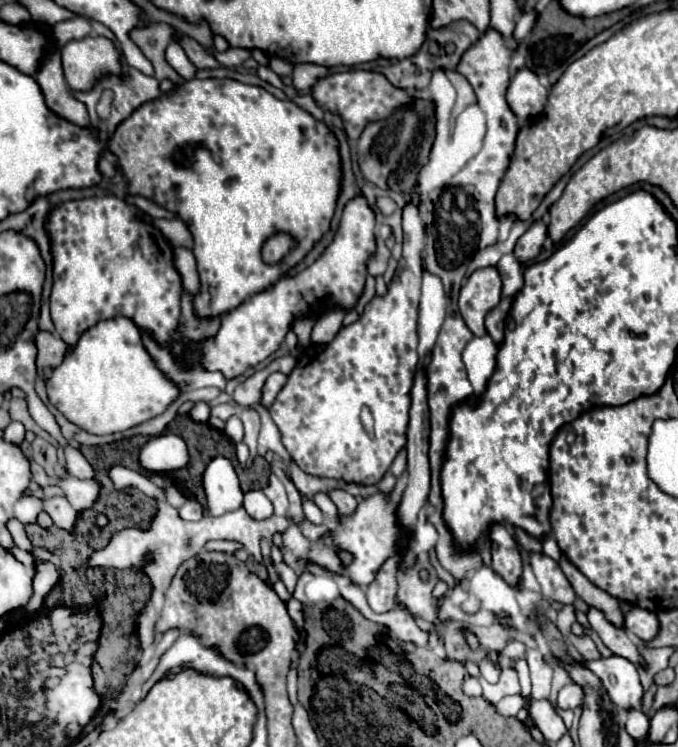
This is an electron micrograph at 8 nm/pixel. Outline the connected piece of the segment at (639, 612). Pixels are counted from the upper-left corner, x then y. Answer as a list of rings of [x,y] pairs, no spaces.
[[[633,607],[627,615],[625,615],[625,629],[633,635],[637,635],[643,641],[651,641],[655,639],[655,635],[659,633],[659,619],[655,613],[641,609],[641,607]]]

